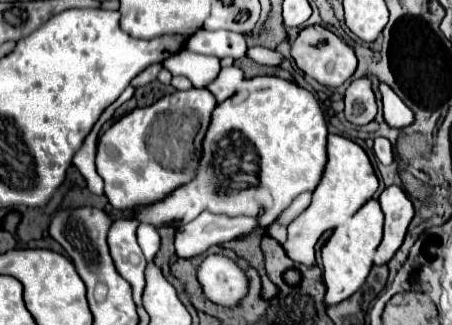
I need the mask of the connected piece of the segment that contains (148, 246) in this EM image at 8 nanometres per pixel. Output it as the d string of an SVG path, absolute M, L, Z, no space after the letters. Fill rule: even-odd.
M142 223L138 227L138 243L144 251L146 257L154 257L158 251L160 251L160 233L158 233L158 227L150 225L150 223Z

